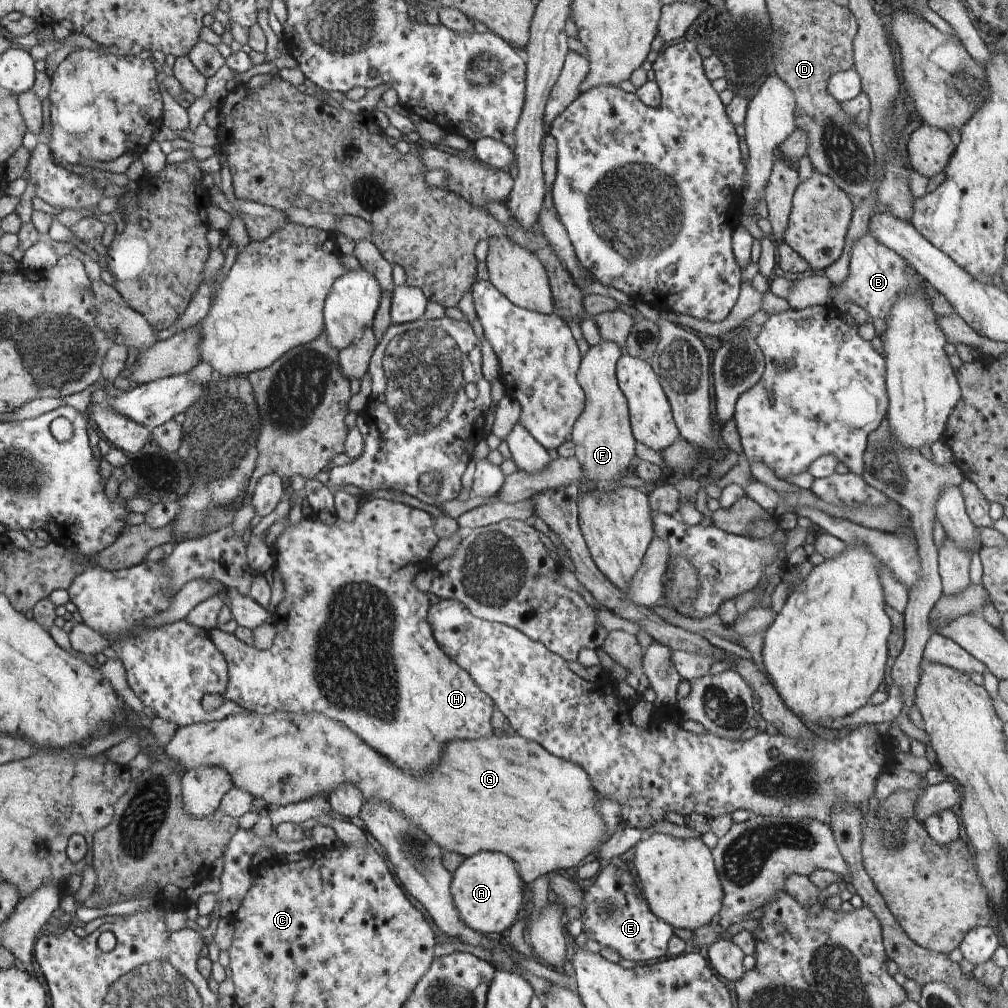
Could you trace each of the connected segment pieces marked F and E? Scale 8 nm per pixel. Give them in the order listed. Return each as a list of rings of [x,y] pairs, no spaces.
[[[603,340],[586,352],[578,373],[578,382],[585,390],[587,401],[573,429],[572,441],[576,445],[575,457],[582,466],[583,481],[594,491],[612,492],[622,486],[620,483],[614,486],[608,482],[620,478],[634,458],[636,439],[629,418],[628,399],[617,380],[617,362],[623,353],[617,343]]]
[[[610,862],[603,863],[600,874],[596,876],[596,882],[587,891],[584,890],[584,902],[580,906],[582,930],[589,940],[598,942],[600,946],[611,948],[626,960],[639,964],[644,964],[648,960],[658,960],[658,958],[666,956],[666,946],[669,946],[669,942],[672,940],[672,926],[665,919],[656,918],[650,912],[648,905],[644,902],[644,898],[640,898],[640,888],[636,886],[636,882],[628,870],[620,870]]]

